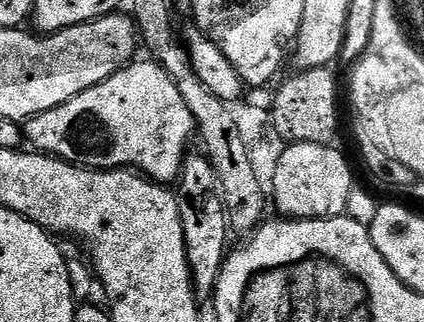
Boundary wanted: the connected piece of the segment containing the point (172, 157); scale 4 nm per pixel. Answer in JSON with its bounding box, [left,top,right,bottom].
[23,61,198,184]

